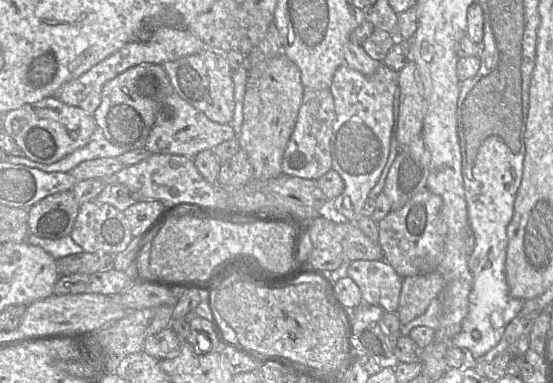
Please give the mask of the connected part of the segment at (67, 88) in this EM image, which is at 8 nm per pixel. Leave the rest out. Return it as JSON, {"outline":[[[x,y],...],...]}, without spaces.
{"outline":[[[163,27],[153,31],[151,39],[147,42],[130,41],[121,49],[106,57],[84,74],[66,82],[54,94],[54,98],[61,102],[77,106],[90,115],[93,115],[102,100],[102,89],[106,82],[124,72],[130,67],[141,63],[163,64],[167,61],[175,61],[182,57],[201,53],[207,49],[212,49],[199,37],[186,28]]]}

